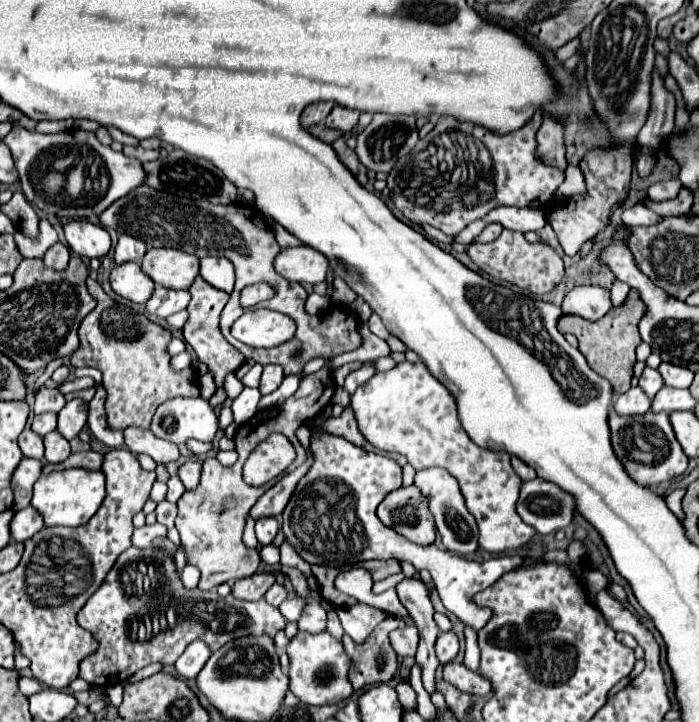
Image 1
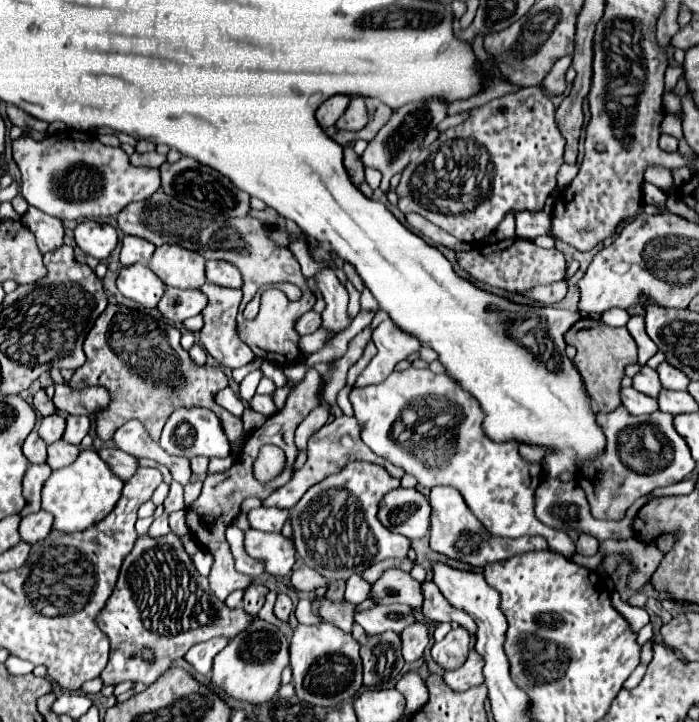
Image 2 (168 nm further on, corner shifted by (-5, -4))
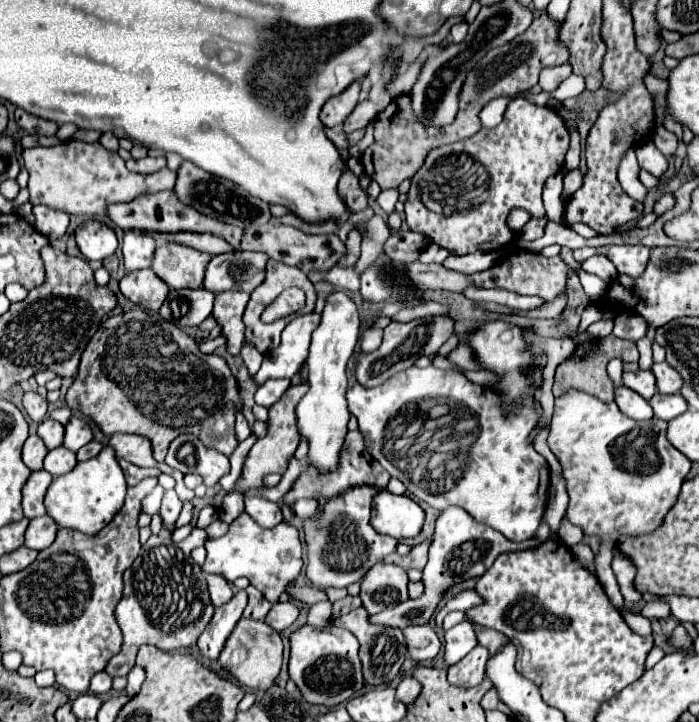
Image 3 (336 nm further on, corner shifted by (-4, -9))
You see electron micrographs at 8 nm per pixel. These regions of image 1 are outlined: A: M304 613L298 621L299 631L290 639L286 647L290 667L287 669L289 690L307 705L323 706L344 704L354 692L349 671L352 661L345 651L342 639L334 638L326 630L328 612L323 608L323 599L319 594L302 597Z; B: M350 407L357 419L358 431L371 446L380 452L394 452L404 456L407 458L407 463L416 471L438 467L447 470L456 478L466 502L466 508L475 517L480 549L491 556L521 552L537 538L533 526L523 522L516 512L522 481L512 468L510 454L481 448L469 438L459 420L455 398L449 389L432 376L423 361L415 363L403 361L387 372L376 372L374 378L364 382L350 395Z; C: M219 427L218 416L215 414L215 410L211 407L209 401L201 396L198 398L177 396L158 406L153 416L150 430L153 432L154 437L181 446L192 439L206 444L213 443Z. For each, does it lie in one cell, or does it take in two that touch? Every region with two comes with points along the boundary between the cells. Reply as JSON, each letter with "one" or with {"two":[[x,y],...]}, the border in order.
{"A":{"two":[[325,629],[316,633],[299,631]]},"B":"one","C":"one"}

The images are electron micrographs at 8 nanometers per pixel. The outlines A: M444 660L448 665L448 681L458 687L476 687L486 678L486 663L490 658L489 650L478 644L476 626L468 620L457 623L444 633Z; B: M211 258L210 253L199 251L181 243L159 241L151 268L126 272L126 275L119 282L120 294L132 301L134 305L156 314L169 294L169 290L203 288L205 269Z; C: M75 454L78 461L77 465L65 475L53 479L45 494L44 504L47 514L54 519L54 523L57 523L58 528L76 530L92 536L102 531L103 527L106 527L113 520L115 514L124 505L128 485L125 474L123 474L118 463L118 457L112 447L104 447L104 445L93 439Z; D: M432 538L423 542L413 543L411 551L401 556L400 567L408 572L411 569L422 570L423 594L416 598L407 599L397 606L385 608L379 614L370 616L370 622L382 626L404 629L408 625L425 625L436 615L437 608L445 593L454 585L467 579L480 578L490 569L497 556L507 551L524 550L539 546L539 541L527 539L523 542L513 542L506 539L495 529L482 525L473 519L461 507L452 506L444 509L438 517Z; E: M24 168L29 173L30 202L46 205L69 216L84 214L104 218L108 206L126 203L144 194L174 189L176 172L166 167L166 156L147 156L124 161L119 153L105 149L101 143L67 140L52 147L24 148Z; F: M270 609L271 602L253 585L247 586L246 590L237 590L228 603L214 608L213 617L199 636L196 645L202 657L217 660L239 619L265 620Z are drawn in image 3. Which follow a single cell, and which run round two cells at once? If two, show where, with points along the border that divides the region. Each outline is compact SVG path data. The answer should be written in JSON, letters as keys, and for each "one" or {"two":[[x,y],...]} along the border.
{"A":{"two":[[478,644],[452,665],[448,666]]},"B":{"two":[[151,267],[160,278],[170,289]]},"C":{"two":[[103,446],[94,456],[77,462]]},"D":{"two":[[432,538],[427,548],[427,559],[422,569]]},"E":{"two":[[126,161],[125,165],[130,170],[139,173],[154,172],[165,166]]},"F":{"two":[[246,590],[247,601],[241,614],[242,617]]}}

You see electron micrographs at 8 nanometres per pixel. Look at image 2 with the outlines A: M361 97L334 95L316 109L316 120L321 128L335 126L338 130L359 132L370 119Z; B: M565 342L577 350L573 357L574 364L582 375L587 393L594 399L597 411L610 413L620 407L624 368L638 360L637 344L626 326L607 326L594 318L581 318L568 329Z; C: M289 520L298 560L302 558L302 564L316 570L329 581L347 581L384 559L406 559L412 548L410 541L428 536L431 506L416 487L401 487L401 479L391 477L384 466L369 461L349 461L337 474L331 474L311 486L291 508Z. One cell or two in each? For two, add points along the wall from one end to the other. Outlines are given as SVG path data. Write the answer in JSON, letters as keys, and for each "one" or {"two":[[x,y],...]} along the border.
{"A":{"two":[[351,97],[345,109],[335,121],[335,125]]},"B":"one","C":{"two":[[400,487],[390,489],[381,498],[377,518],[393,532],[400,533],[410,540]]}}

